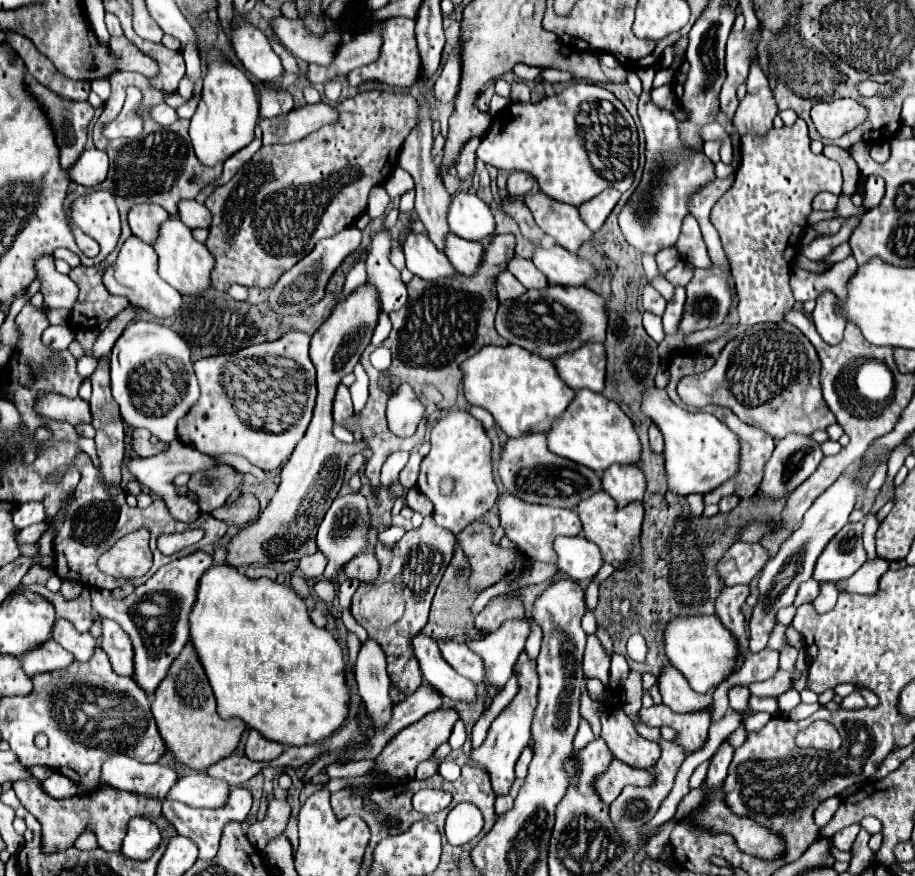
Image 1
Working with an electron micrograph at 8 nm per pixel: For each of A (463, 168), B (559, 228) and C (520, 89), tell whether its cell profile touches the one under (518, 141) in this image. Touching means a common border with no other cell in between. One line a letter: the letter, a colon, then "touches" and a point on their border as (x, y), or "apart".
A: touches (476, 148)
B: touches (556, 198)
C: touches (521, 101)

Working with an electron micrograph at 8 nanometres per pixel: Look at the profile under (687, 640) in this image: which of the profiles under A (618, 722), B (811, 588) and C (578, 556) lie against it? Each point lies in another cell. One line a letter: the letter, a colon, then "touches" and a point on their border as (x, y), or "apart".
A: apart
B: apart
C: apart

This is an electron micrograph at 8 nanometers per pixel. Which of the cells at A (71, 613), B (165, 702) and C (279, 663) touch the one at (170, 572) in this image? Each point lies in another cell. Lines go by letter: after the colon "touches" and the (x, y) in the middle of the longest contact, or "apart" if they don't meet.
A: touches (90, 602)
B: touches (169, 669)
C: touches (194, 600)

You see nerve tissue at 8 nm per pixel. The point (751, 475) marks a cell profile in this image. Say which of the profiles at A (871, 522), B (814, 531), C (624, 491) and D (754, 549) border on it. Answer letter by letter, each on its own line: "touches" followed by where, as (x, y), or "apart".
A: apart
B: apart
C: apart
D: apart

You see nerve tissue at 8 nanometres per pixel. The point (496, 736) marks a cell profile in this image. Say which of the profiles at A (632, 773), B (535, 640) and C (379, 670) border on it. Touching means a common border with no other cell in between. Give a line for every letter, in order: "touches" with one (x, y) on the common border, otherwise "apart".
A: apart
B: touches (530, 655)
C: apart

